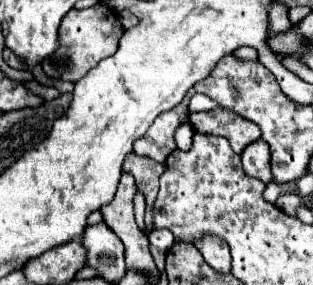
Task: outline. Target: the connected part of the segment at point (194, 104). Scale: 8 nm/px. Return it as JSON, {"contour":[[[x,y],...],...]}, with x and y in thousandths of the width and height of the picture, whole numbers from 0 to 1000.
{"contour":[[[626,326],[604,358],[607,396],[665,389],[696,375],[700,368],[693,358],[681,354],[665,337],[639,326]]]}

